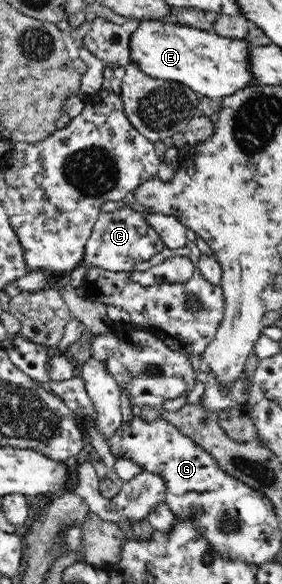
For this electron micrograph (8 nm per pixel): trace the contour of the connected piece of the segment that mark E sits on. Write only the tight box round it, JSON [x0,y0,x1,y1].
[131,19,259,100]

